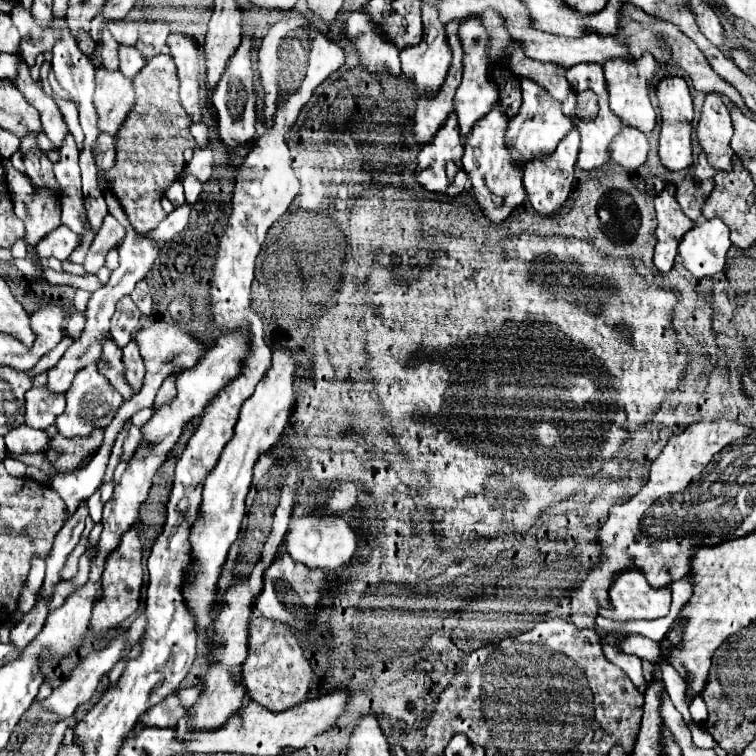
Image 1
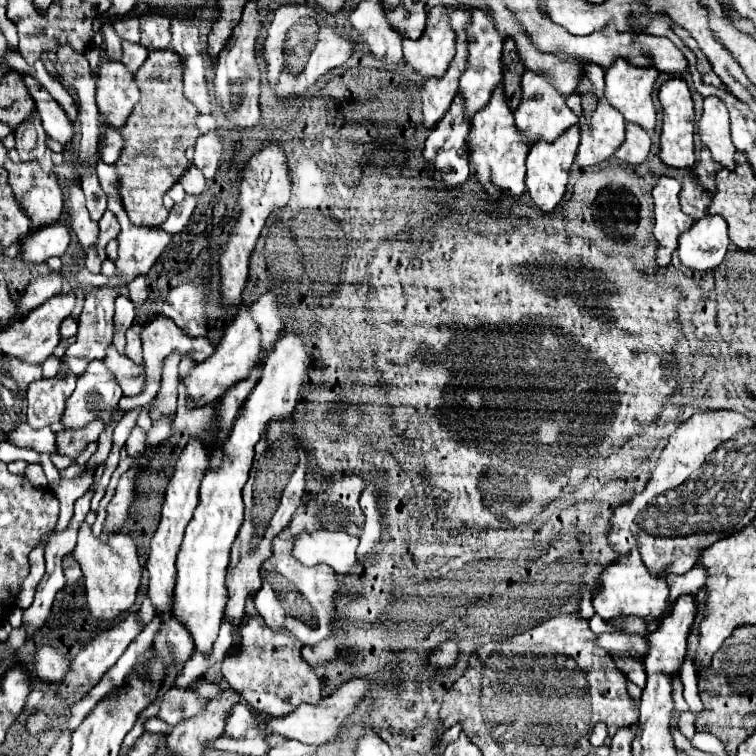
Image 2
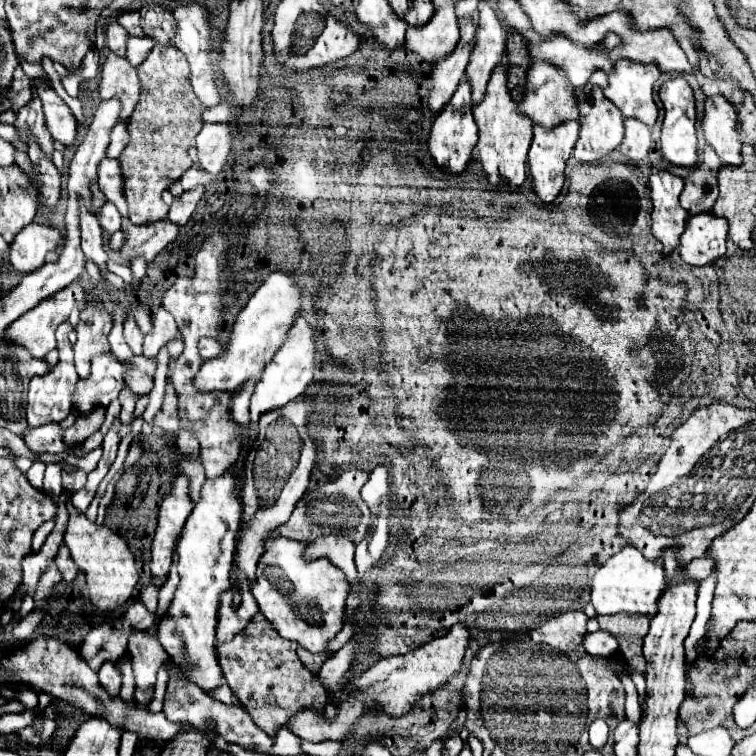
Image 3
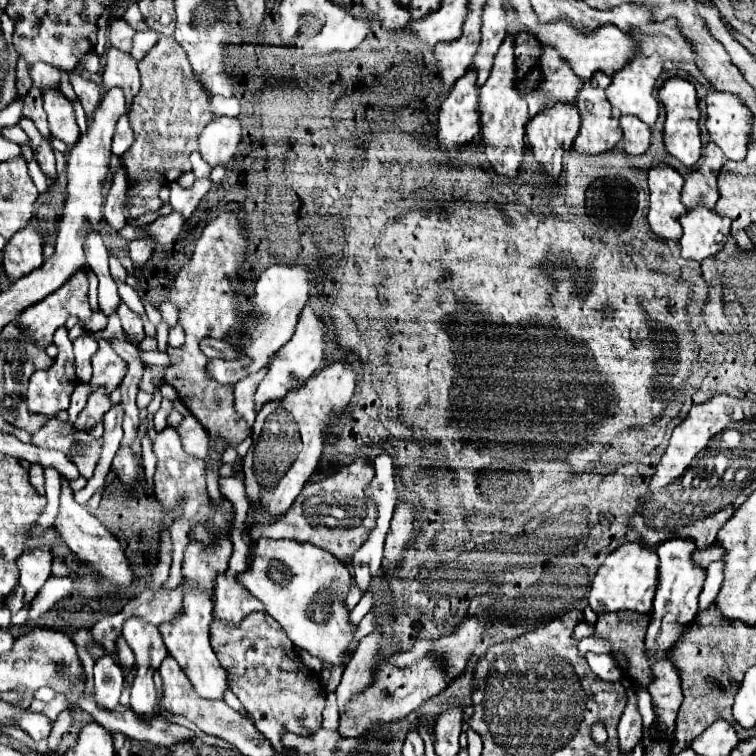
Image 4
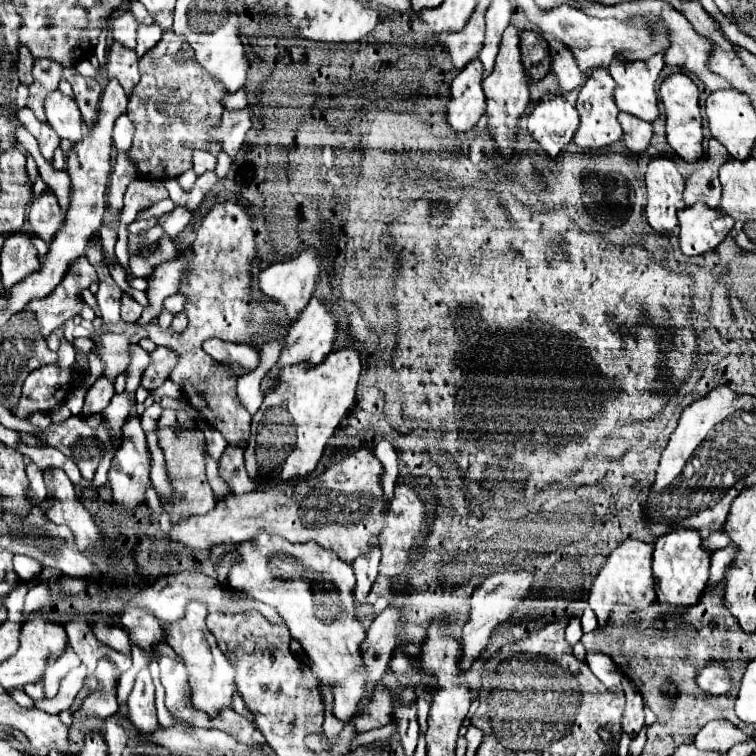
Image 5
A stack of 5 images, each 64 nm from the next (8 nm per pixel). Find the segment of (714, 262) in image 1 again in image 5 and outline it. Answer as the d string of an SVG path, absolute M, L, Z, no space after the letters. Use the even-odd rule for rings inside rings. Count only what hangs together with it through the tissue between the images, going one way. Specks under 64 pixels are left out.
M692 204L680 210L680 250L686 256L714 250L732 230L734 220L722 218L718 210L706 204Z

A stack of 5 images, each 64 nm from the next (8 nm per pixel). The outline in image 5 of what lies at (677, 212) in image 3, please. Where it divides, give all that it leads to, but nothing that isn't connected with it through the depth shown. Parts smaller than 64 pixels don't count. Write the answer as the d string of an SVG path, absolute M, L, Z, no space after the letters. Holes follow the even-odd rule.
M658 156L648 162L646 190L648 190L646 206L648 224L660 234L676 230L678 228L676 212L680 208L686 208L686 204L682 198L684 178L678 172L672 158Z

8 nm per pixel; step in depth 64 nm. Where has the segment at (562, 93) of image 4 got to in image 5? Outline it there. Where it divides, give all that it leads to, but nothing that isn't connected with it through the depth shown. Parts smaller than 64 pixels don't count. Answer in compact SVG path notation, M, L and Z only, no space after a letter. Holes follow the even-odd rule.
M550 40L550 50L552 50L552 72L558 76L558 84L562 92L570 92L582 84L584 74L580 72L580 66L576 64L576 58L572 56L570 48L564 48L564 44Z

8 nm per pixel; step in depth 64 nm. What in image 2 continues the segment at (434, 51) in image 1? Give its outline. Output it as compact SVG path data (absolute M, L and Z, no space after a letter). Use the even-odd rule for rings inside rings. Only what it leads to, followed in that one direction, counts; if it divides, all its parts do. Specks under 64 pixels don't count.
M432 6L420 40L404 40L404 62L422 76L442 76L454 58L454 52L438 52L444 46L456 46L456 32L450 26L450 8Z

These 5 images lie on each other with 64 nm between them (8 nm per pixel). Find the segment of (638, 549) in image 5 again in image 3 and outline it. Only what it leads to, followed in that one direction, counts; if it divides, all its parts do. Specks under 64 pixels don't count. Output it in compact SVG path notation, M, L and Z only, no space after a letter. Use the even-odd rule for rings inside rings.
M622 548L614 556L610 556L594 574L590 604L598 614L618 614L618 612L638 612L646 616L656 614L656 600L666 588L664 570L658 560L648 560L636 548Z

